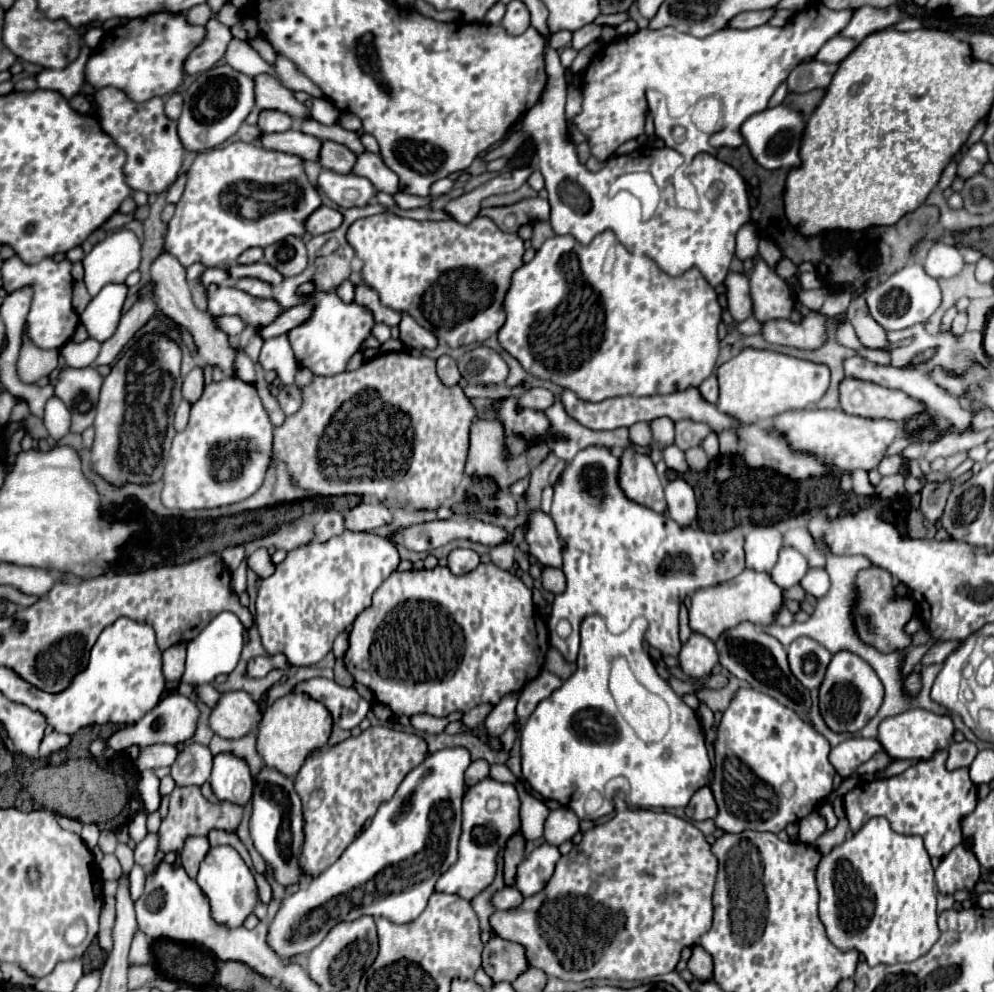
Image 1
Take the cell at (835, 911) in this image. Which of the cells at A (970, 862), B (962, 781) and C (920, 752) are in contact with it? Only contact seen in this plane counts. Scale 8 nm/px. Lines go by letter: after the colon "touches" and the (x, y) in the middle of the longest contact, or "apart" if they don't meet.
A: touches (934, 882)
B: touches (896, 831)
C: apart

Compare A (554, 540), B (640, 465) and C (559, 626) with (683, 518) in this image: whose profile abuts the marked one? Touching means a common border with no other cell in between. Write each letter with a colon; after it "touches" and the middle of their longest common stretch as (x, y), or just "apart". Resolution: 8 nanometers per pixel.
A: apart
B: touches (664, 495)
C: touches (677, 522)

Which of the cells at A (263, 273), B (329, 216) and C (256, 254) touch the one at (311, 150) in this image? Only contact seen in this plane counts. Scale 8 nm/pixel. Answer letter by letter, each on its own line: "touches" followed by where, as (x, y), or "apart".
A: apart
B: apart
C: apart

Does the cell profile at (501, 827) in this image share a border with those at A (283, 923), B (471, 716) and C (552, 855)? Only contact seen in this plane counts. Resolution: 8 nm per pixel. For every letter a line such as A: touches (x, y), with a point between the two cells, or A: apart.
A: touches (457, 841)
B: apart
C: apart

